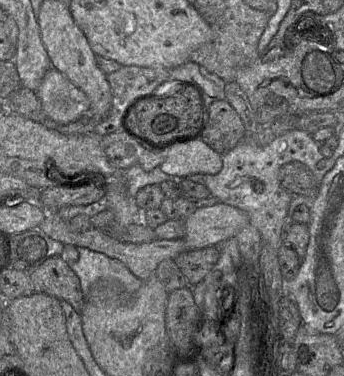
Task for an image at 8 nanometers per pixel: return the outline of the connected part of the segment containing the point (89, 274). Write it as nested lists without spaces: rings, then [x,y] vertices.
[[[77,247],[76,250],[79,254],[78,260],[67,263],[80,279],[81,290],[85,297],[85,303],[91,285],[96,282],[103,282],[103,284],[119,284],[126,293],[135,293],[142,286],[143,281],[136,277],[119,260],[110,258],[103,253],[95,252],[85,247]]]

